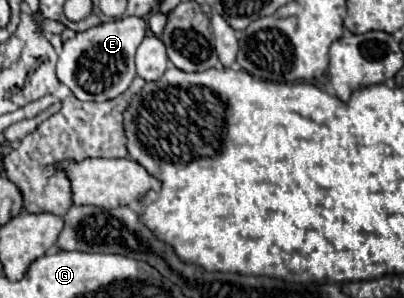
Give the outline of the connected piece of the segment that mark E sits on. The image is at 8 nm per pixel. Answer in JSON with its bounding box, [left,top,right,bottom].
[58,16,146,102]

